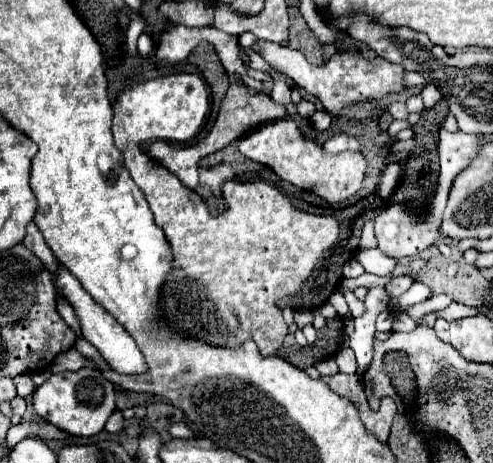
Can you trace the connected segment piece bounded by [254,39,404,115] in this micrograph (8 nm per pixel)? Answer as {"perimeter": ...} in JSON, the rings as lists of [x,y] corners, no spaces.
{"perimeter":[[[258,39],[254,43],[254,51],[276,73],[292,79],[298,87],[302,87],[310,95],[314,95],[322,103],[322,107],[324,107],[324,111],[328,115],[336,115],[338,109],[342,109],[346,105],[352,105],[352,103],[358,103],[358,101],[370,99],[370,97],[384,97],[386,93],[400,93],[404,89],[402,87],[402,71],[404,69],[400,65],[388,63],[382,57],[376,57],[374,61],[366,61],[362,57],[356,57],[356,53],[338,51],[336,55],[332,55],[326,61],[326,65],[316,67],[316,65],[310,65],[300,51],[294,51],[290,47],[280,45],[280,43],[272,43],[272,41]]]}

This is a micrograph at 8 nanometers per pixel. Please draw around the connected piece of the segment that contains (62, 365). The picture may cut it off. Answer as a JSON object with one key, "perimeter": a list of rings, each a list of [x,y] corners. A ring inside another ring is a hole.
{"perimeter":[[[68,349],[68,351],[60,353],[60,355],[54,359],[50,371],[52,371],[52,373],[76,371],[76,369],[80,369],[80,367],[84,367],[84,365],[86,365],[86,359],[84,359],[76,349]]]}

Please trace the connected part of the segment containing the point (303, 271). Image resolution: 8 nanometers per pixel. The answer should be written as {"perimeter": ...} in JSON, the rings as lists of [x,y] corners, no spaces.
{"perimeter":[[[176,73],[130,85],[122,91],[116,107],[113,107],[114,143],[124,157],[124,165],[130,171],[134,183],[146,195],[156,225],[166,233],[166,239],[170,241],[176,255],[174,269],[168,275],[162,299],[162,307],[164,311],[168,311],[168,319],[176,323],[176,327],[182,327],[190,335],[196,335],[210,345],[238,347],[242,341],[252,339],[262,355],[274,355],[282,345],[284,337],[288,335],[288,325],[284,323],[282,311],[276,303],[278,299],[292,295],[292,291],[300,291],[304,287],[306,279],[322,259],[324,251],[328,251],[338,241],[338,221],[331,216],[318,216],[294,209],[288,196],[283,196],[274,184],[262,180],[227,181],[222,188],[226,211],[214,217],[210,215],[208,205],[198,193],[184,187],[176,175],[172,175],[166,167],[156,163],[156,159],[140,149],[140,145],[144,145],[144,139],[192,139],[200,132],[209,111],[210,91],[204,79],[198,75]]]}

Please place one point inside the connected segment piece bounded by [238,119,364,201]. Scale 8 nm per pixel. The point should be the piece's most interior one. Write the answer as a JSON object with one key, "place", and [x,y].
{"place":[279,145]}

